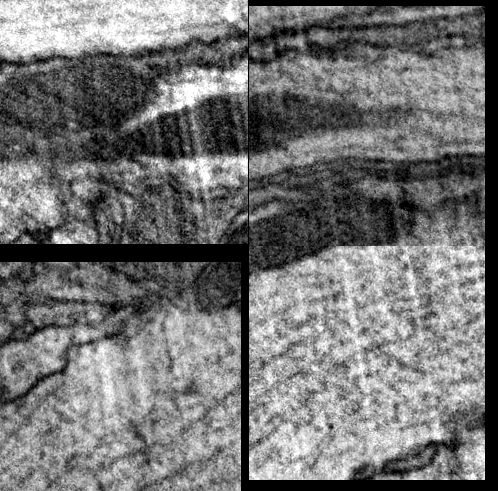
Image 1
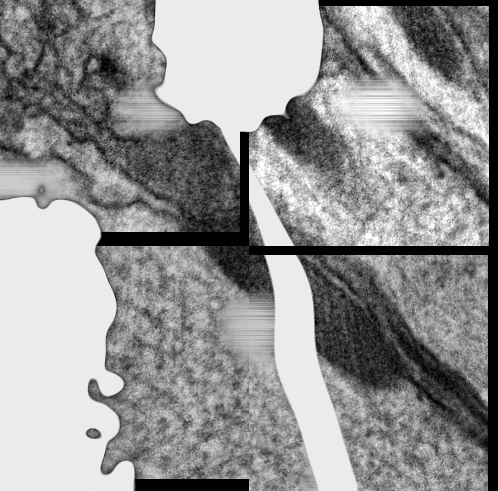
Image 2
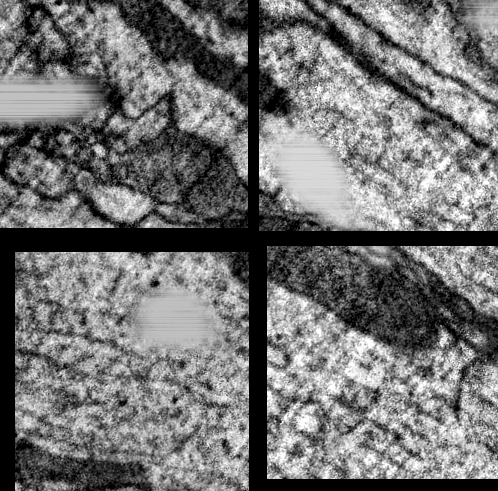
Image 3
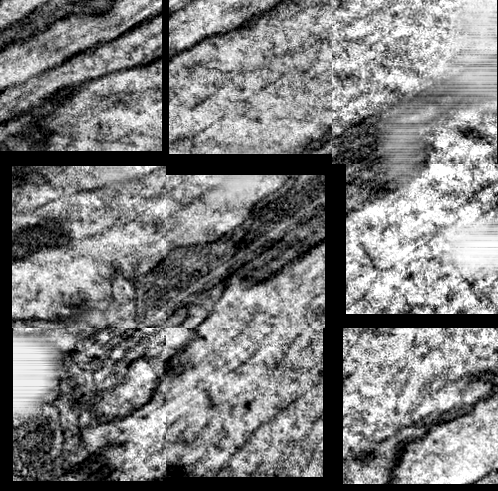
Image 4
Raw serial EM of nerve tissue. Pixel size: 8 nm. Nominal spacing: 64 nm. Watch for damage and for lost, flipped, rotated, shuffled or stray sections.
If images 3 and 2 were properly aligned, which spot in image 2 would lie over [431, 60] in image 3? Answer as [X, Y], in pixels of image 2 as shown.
[451, 115]

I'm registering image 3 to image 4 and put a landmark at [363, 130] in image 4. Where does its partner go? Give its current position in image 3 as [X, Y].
[422, 282]

